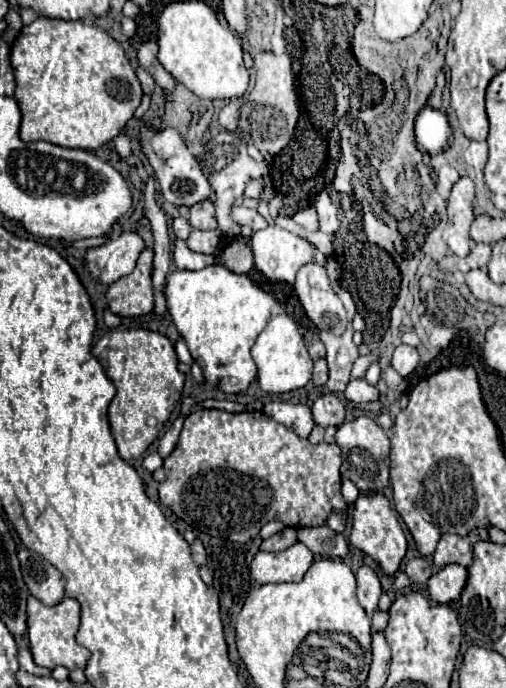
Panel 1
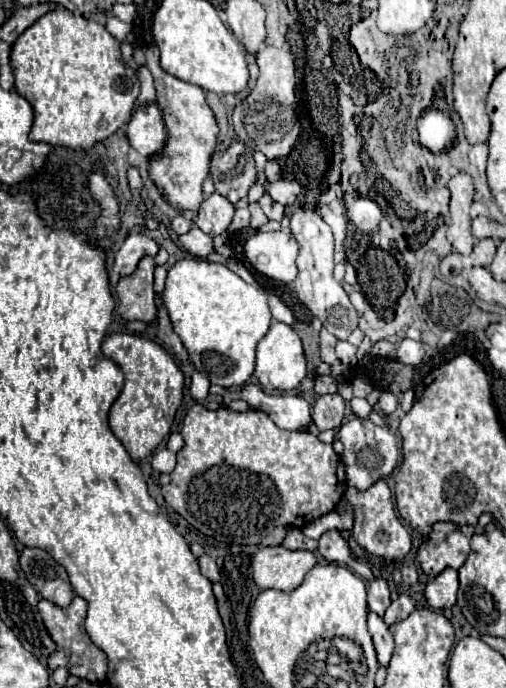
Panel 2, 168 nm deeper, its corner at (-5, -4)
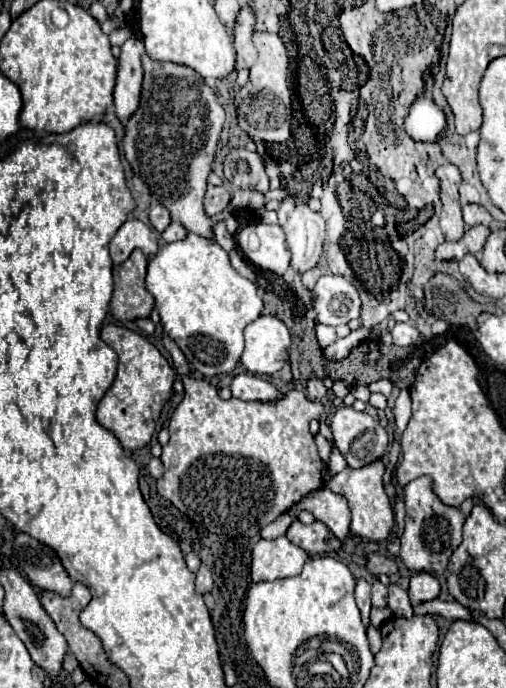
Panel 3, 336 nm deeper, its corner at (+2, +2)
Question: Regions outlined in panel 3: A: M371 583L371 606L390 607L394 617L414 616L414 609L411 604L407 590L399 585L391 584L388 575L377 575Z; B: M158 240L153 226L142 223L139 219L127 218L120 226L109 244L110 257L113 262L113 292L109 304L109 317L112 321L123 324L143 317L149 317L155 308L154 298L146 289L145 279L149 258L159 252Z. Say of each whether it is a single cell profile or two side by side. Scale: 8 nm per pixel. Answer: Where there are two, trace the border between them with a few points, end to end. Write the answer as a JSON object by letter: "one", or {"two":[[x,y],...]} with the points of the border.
{"A":{"two":[[375,579],[379,580],[388,589],[387,606]]},"B":{"two":[[148,258],[136,248],[121,263],[113,266]]}}

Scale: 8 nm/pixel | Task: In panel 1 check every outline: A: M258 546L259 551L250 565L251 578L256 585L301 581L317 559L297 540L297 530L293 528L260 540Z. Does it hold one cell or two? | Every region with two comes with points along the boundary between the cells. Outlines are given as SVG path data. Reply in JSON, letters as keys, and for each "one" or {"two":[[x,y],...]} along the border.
{"A":{"two":[[296,539],[292,544],[279,551],[259,550]]}}

